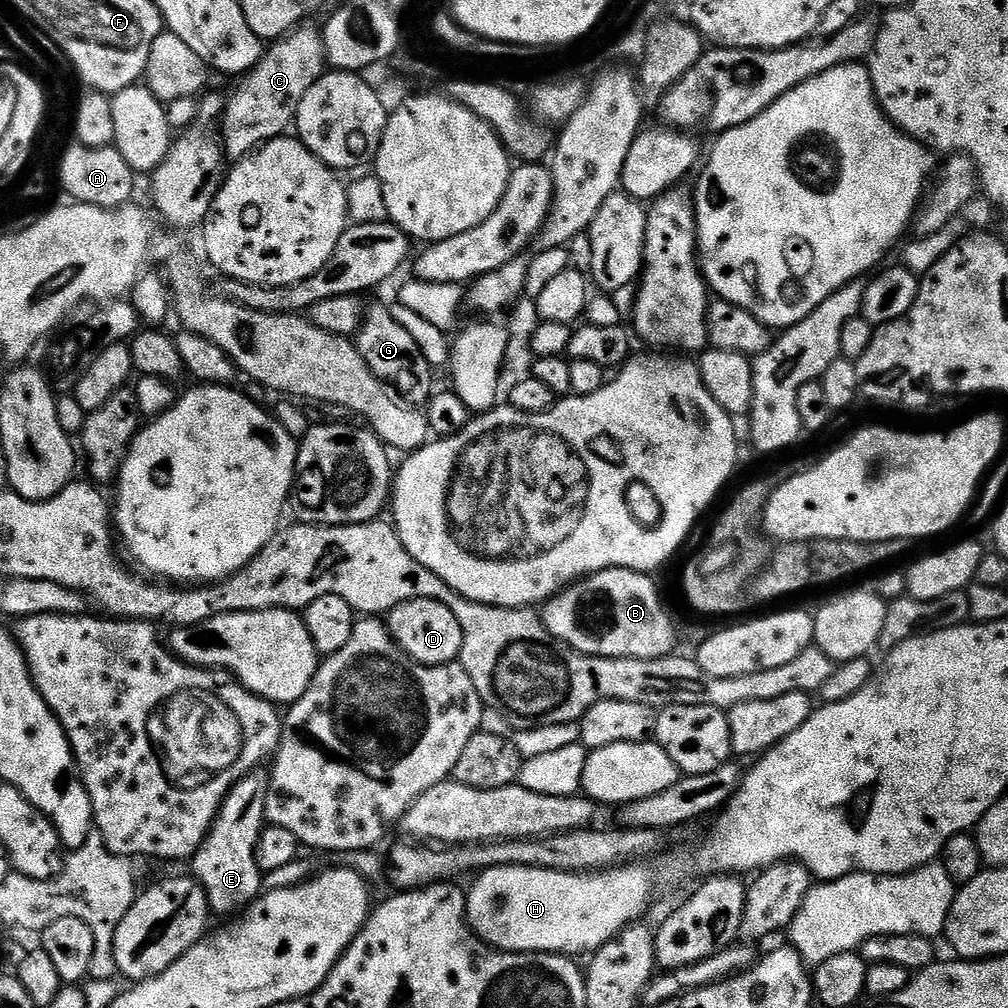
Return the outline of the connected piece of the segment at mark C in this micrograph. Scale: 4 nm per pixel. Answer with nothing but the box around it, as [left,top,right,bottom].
[224,24,326,159]

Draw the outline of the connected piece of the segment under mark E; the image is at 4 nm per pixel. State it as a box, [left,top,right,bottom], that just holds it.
[190,770,268,917]

